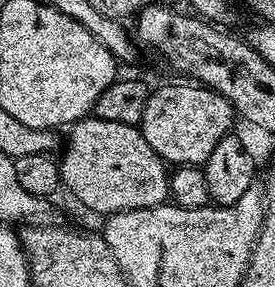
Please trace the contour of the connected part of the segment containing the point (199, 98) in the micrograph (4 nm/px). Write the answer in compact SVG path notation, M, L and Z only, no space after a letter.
M183 83L187 85L163 85L160 89L152 88L150 97L145 103L144 115L137 124L143 132L145 143L157 151L159 158L168 166L194 165L202 167L207 164L209 155L213 155L213 147L221 143L221 139L232 132L231 124L237 121L237 114L220 93L206 88L198 83Z

